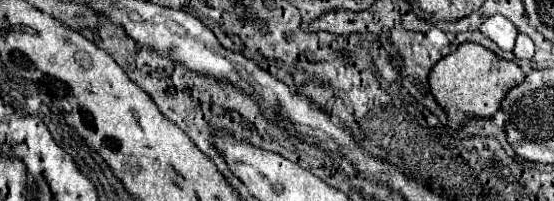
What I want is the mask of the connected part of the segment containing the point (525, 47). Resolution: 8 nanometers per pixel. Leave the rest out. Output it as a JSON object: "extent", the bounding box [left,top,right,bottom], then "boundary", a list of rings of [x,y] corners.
{"extent":[513,34,535,60],"boundary":[[[519,34],[519,36],[517,36],[517,42],[515,42],[515,48],[513,48],[513,54],[515,54],[517,58],[533,60],[533,54],[535,54],[535,44],[533,44],[533,40],[531,40],[527,34]]]}

